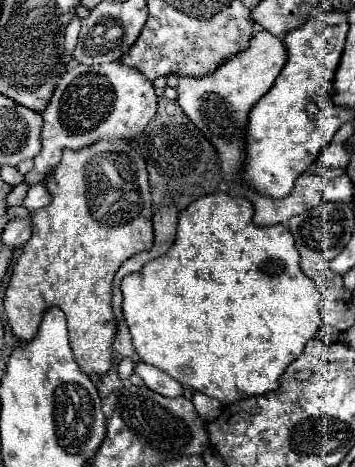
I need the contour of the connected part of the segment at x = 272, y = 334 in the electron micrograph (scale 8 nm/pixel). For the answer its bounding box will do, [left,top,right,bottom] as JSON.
[122,192,322,404]

